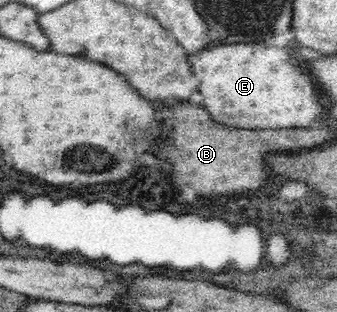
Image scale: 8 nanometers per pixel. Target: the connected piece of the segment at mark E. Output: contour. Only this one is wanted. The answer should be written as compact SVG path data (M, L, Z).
M220 45L192 57L194 75L200 79L204 109L214 121L238 129L308 127L320 113L316 89L306 71L294 63L286 49L256 45Z

